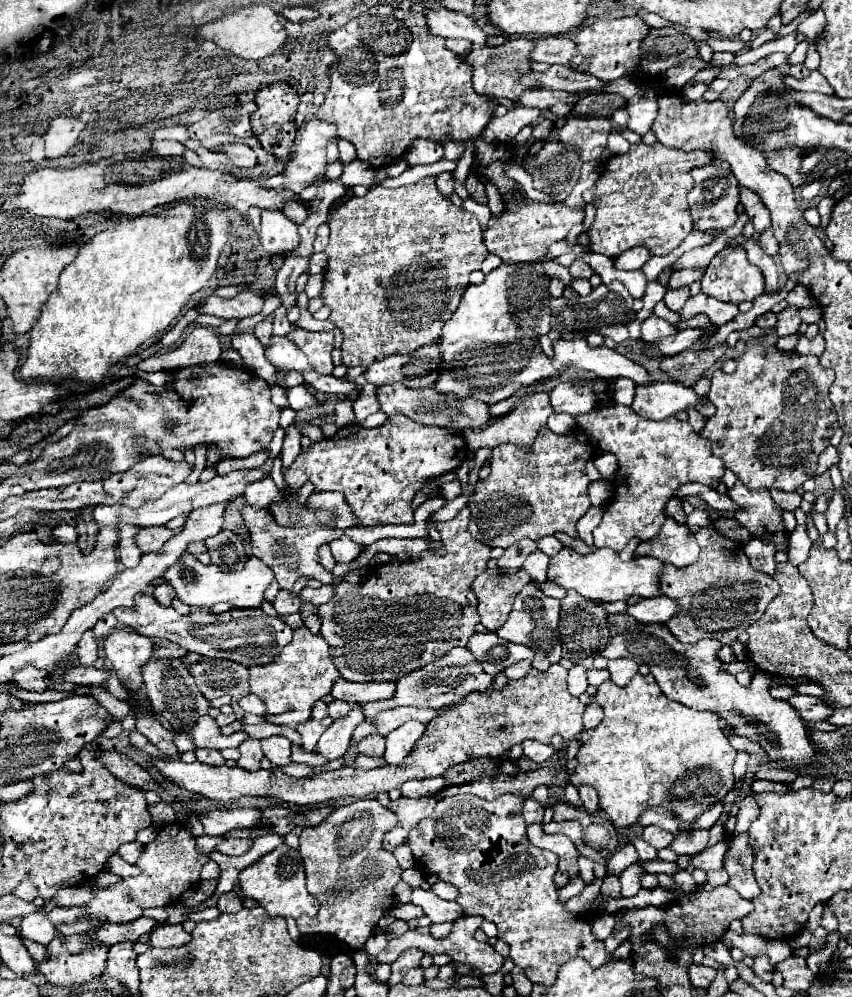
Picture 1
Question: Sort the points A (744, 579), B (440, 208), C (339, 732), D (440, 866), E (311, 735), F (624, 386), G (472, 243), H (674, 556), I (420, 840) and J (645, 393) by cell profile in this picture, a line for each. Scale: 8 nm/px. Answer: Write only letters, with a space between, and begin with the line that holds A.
A
B G
C
D I
E
F
H
J

